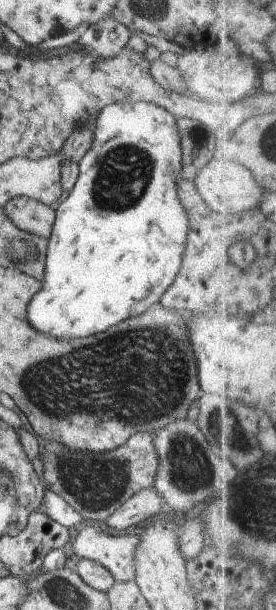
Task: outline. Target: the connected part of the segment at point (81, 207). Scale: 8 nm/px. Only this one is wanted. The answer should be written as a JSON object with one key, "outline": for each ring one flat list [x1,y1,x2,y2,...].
{"outline":[[115,102,105,105,99,115,95,117,95,125,92,128,93,141,87,153,78,161,77,179,73,187,68,191,67,197,54,210,54,222,47,240,45,267,43,268,43,281,41,289,29,299,25,307,25,319,31,325,31,329,55,337,55,339,81,339,95,333,103,333,111,325,126,320,147,311,158,303,163,292,175,279,183,260,185,251,185,241,187,241,187,231,189,223,187,213,183,205,179,205,179,199,175,195,175,179,181,169,181,137,177,133,175,117,165,111,163,107,153,103,141,102]]}

